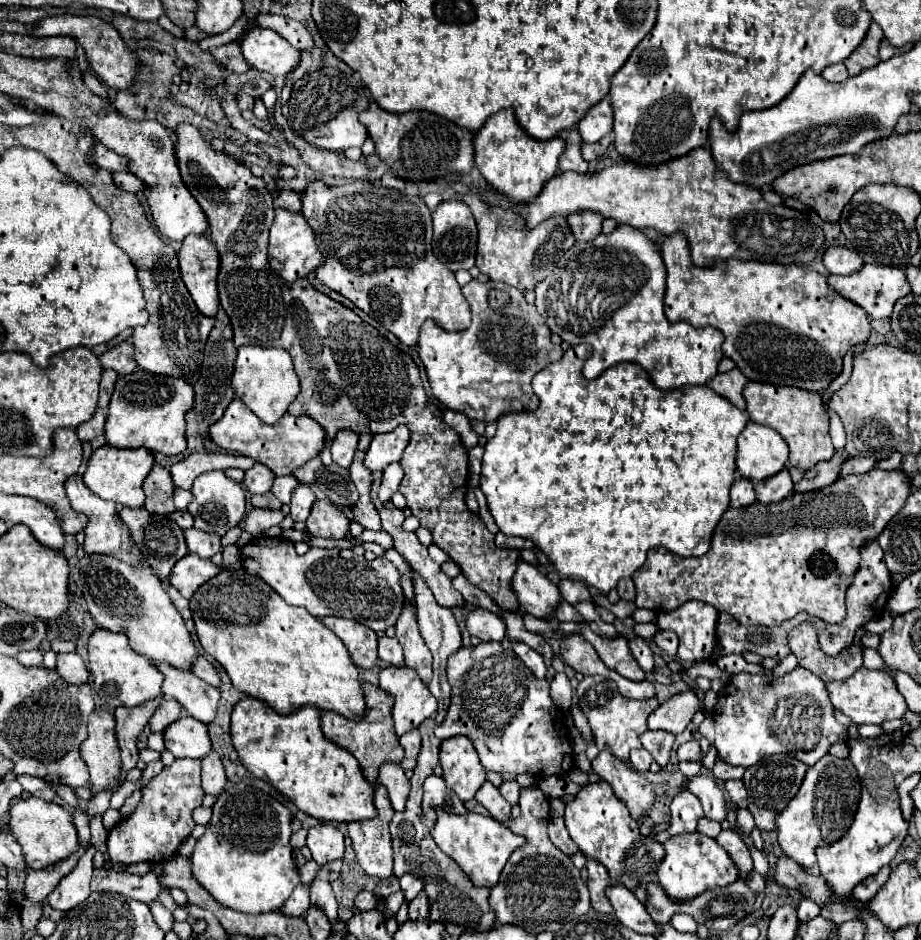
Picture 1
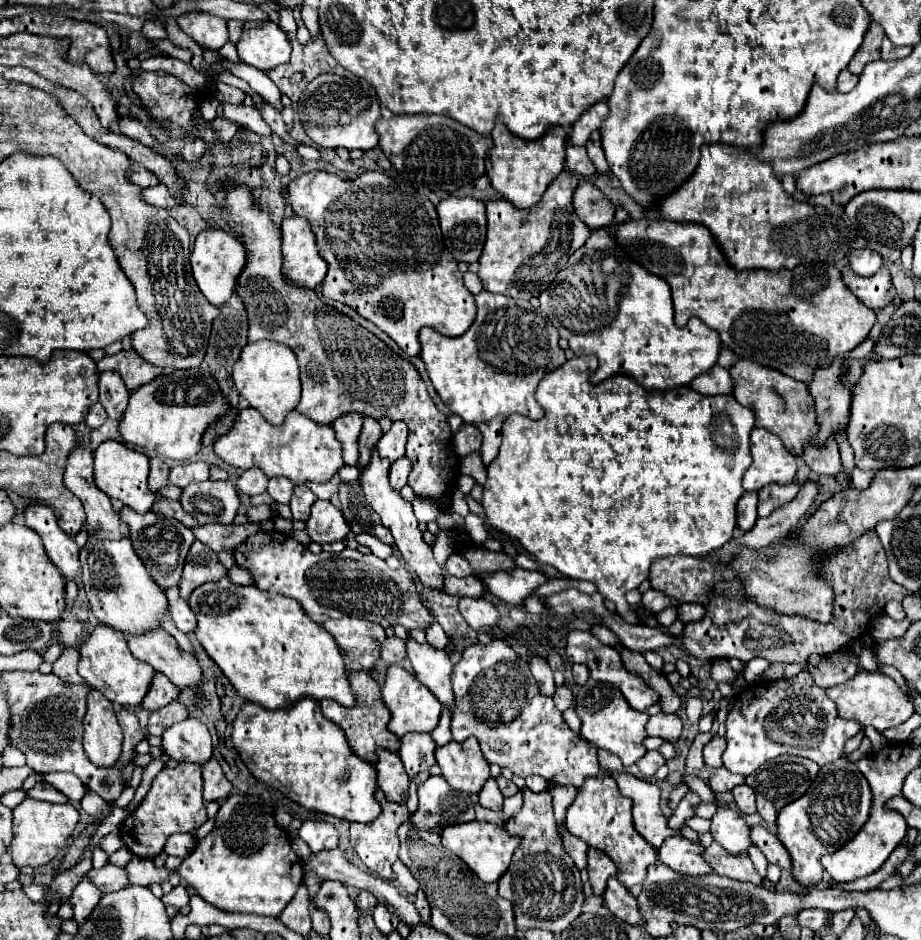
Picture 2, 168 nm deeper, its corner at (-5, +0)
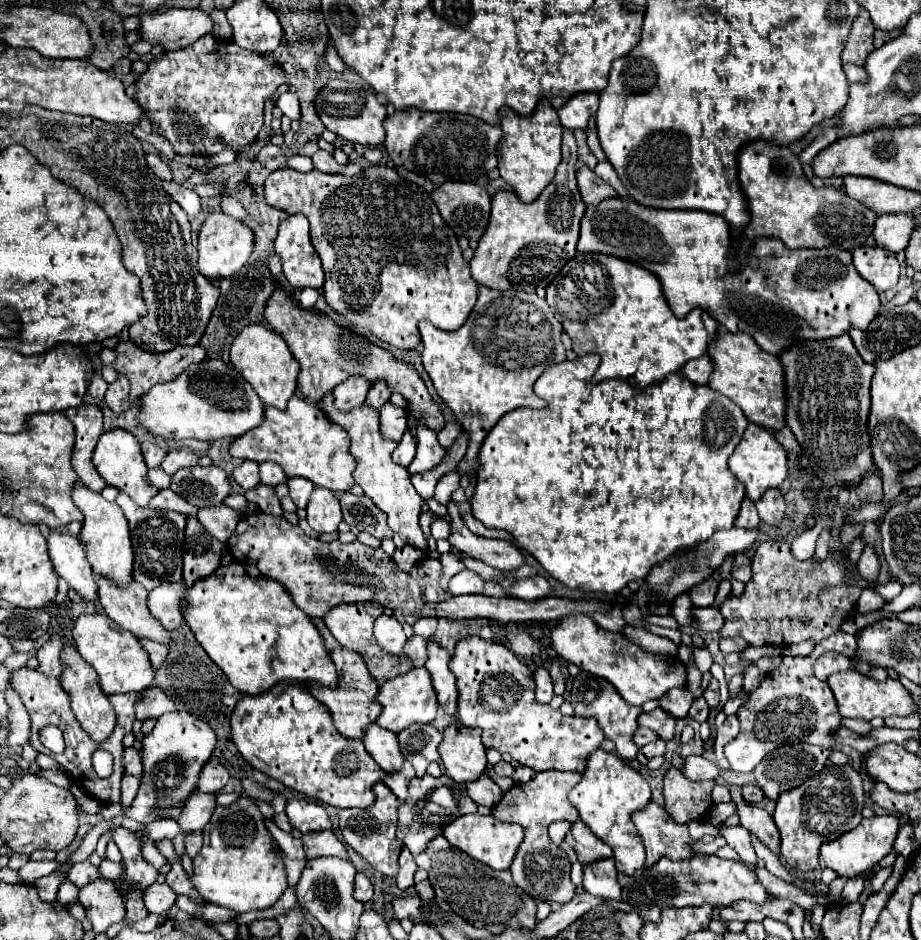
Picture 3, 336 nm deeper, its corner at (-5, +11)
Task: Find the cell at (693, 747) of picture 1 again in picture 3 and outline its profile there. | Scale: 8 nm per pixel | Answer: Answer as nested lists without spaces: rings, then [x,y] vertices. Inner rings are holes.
[[[736,715],[726,717],[724,725],[718,727],[718,735],[716,735],[716,743],[714,743],[714,755],[716,755],[716,763],[720,769],[728,769],[728,761],[724,759],[724,745],[730,743],[738,733],[740,733],[740,725],[738,725]]]

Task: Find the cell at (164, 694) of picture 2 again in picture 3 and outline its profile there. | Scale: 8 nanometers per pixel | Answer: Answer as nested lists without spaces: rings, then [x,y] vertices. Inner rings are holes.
[[[140,641],[140,645],[142,645],[144,651],[148,651],[152,667],[158,669],[158,665],[162,665],[164,659],[166,659],[166,655],[168,655],[168,647],[166,645],[156,645],[154,641]]]

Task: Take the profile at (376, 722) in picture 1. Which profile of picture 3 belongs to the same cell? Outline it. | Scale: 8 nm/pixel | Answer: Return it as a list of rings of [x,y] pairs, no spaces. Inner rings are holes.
[[[344,647],[332,649],[330,657],[336,665],[336,673],[338,673],[338,685],[334,689],[328,689],[324,685],[316,685],[316,683],[308,683],[310,693],[314,693],[314,699],[318,699],[322,705],[328,707],[336,729],[350,739],[362,739],[364,735],[364,727],[374,723],[378,719],[378,715],[382,713],[382,705],[376,703],[376,693],[378,693],[378,685],[372,681],[366,663],[362,659],[362,655],[348,651]]]

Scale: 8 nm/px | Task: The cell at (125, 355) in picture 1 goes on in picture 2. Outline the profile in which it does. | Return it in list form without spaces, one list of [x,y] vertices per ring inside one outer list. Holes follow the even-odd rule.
[[[122,350],[112,356],[106,354],[98,362],[98,372],[106,372],[106,370],[116,370],[122,376],[122,380],[126,382],[128,390],[136,390],[142,384],[146,384],[162,374],[162,368],[144,362],[134,350]]]

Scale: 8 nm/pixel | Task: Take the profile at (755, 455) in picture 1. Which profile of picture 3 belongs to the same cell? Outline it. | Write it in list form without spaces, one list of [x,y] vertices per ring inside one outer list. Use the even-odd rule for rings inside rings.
[[[748,423],[742,441],[736,445],[734,453],[728,459],[728,467],[738,477],[738,481],[744,483],[748,497],[752,501],[758,501],[768,489],[780,487],[780,483],[786,479],[786,475],[788,475],[786,449],[782,445],[778,445],[778,441],[774,439],[774,435],[768,429]]]

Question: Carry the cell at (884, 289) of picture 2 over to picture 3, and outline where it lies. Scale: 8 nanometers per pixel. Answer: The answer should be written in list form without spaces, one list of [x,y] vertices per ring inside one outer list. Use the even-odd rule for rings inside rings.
[[[872,245],[872,247],[856,247],[852,255],[858,273],[868,283],[872,283],[880,293],[892,289],[898,283],[900,263],[894,253],[886,253],[886,249]]]

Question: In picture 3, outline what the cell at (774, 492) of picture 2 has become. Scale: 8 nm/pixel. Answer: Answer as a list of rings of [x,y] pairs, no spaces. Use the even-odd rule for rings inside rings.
[[[770,489],[766,495],[762,495],[762,499],[756,503],[758,515],[766,525],[772,527],[780,527],[782,519],[784,519],[784,497],[778,489]]]

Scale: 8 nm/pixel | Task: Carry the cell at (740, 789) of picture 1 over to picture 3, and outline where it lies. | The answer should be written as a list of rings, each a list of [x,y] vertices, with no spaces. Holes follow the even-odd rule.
[[[746,785],[746,787],[742,789],[742,793],[744,793],[744,801],[748,801],[748,803],[752,803],[752,805],[756,805],[756,803],[760,803],[760,801],[764,799],[762,789],[752,787],[752,785]]]

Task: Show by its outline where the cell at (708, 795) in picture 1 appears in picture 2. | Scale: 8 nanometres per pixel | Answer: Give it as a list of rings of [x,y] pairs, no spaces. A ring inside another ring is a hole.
[[[716,800],[716,808],[718,810],[712,816],[712,826],[710,826],[714,840],[718,844],[722,844],[730,854],[746,852],[748,846],[752,844],[750,842],[750,828],[744,822],[744,818],[740,816],[740,812],[730,808],[722,800]]]

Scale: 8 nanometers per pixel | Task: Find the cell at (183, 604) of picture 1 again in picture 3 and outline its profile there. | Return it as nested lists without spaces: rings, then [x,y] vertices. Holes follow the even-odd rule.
[[[162,583],[148,593],[150,613],[154,613],[154,617],[168,631],[178,629],[178,625],[184,623],[182,609],[180,609],[180,597],[184,597],[182,583]]]

